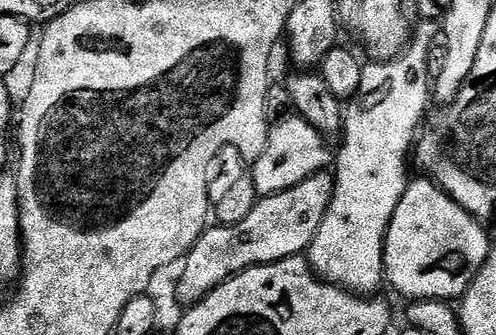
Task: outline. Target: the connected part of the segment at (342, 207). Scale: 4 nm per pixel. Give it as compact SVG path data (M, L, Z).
M422 21L419 24L416 34L398 58L390 60L389 63L370 61L363 66L360 89L344 107L340 132L342 148L336 151L336 166L332 171L334 193L328 205L328 213L324 213L324 221L320 221L320 229L310 243L308 258L315 275L325 279L327 283L345 287L347 291L374 293L377 292L374 290L384 283L382 254L386 244L386 230L392 221L392 213L396 213L396 205L400 205L400 197L404 197L406 192L406 159L408 163L408 156L427 118L426 106L431 106L432 103L430 50L433 49L434 43L429 39L429 35L433 31L435 34L436 27L430 21Z

